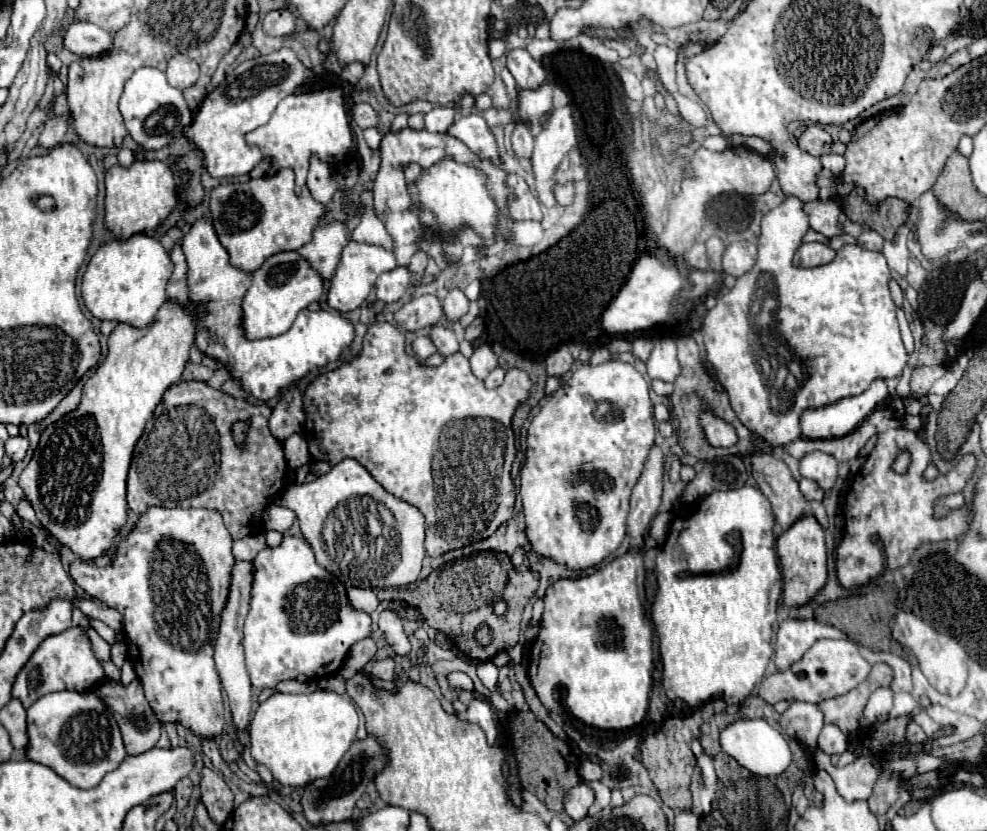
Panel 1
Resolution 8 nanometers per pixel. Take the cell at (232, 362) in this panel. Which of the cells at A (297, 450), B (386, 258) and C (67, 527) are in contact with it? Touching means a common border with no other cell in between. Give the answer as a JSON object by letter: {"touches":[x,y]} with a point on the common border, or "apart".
{"A":"apart","B":{"touches":[337,310]},"C":{"touches":[195,321]}}

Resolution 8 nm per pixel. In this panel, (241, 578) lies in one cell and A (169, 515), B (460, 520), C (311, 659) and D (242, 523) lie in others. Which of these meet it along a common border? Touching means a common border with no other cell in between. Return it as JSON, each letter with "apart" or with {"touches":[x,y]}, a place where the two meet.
{"A":{"touches":[216,637]},"B":"apart","C":{"touches":[243,626]},"D":"apart"}

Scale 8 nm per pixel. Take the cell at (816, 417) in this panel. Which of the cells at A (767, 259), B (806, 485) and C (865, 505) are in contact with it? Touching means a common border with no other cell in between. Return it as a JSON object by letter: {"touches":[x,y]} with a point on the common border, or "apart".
{"A":{"touches":[833,402]},"B":"apart","C":{"touches":[845,434]}}

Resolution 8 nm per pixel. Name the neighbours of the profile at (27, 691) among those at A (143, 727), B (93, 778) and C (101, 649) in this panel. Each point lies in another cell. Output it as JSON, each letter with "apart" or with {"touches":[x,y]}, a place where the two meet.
{"A":{"touches":[98,681]},"B":{"touches":[58,691]},"C":{"touches":[91,646]}}

